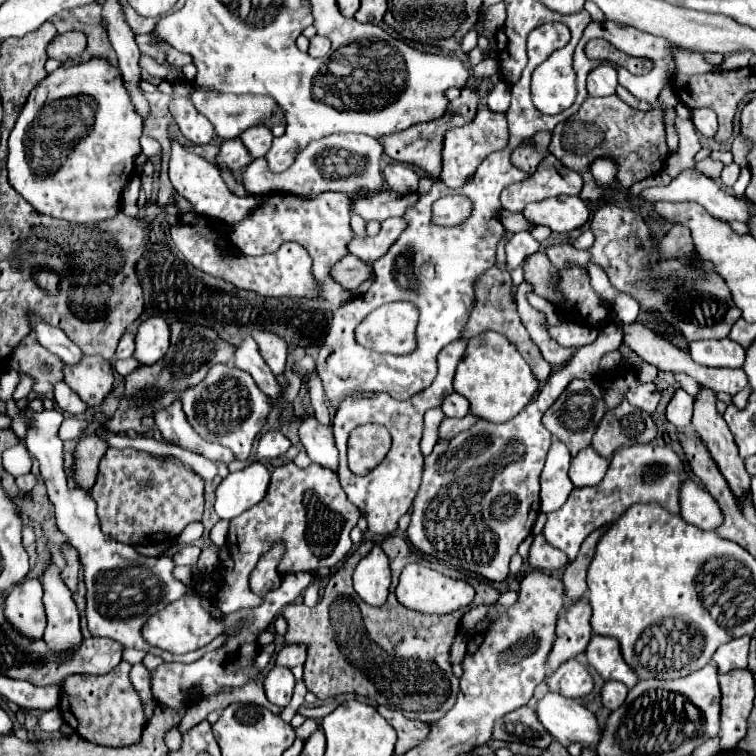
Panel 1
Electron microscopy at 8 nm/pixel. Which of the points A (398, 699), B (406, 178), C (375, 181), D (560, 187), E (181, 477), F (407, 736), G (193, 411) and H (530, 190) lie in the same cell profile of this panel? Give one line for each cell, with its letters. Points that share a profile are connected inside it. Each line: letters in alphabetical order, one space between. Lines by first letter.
A
B
C
D H
E
F
G

